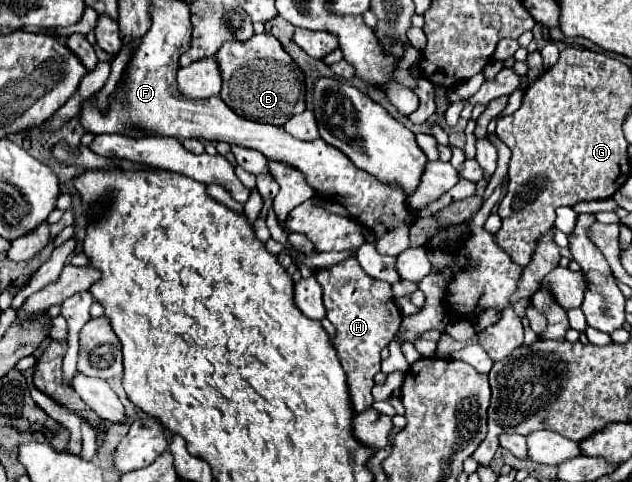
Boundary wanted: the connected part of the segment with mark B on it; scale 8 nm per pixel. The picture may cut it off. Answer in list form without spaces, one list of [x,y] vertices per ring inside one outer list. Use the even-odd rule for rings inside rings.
[[[270,33],[254,35],[244,43],[226,41],[216,53],[216,61],[222,71],[220,95],[226,99],[224,103],[240,117],[282,127],[290,117],[306,109],[304,73],[284,51],[280,41]]]

